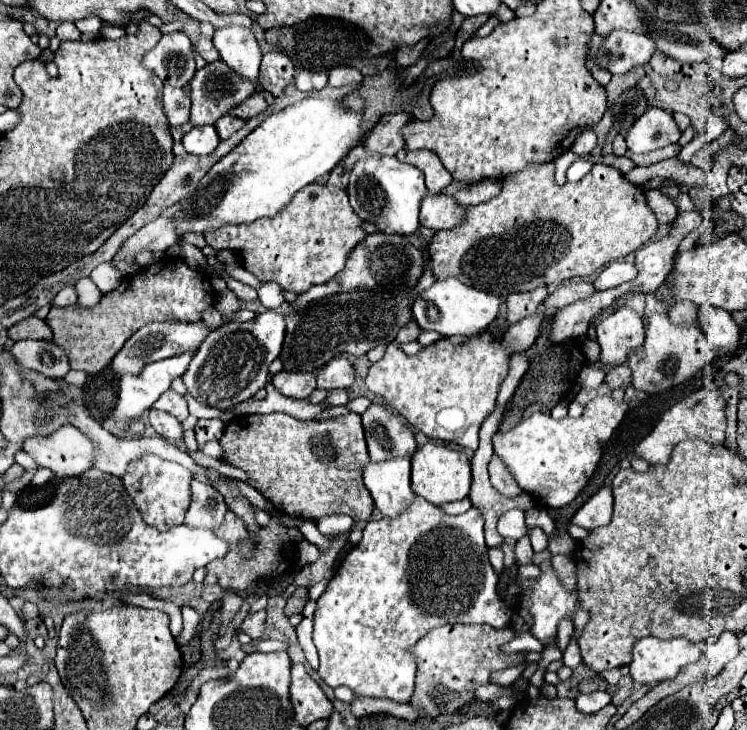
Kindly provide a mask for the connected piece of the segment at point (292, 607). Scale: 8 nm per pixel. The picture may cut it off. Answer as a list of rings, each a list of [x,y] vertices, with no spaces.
[[[297,588],[297,590],[291,594],[291,598],[287,600],[283,612],[285,612],[287,616],[291,616],[291,614],[299,614],[299,612],[303,610],[303,606],[307,604],[307,600],[309,600],[309,596],[307,596],[307,588]]]

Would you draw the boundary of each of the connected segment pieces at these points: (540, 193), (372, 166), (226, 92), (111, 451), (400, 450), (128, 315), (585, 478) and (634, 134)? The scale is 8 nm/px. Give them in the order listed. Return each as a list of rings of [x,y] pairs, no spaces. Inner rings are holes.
[[[547,162],[547,164],[533,164],[513,176],[509,176],[505,182],[503,182],[503,190],[499,196],[483,202],[483,204],[477,204],[477,206],[469,206],[465,208],[465,222],[453,230],[439,230],[433,240],[429,242],[429,264],[431,264],[431,270],[433,270],[433,276],[437,280],[441,278],[457,278],[461,280],[463,284],[469,284],[477,290],[485,290],[489,294],[497,294],[501,298],[513,294],[513,292],[527,292],[527,290],[535,290],[537,286],[549,286],[549,284],[561,284],[563,280],[569,280],[569,278],[575,278],[575,276],[591,276],[597,268],[605,266],[607,262],[613,262],[617,258],[623,258],[631,252],[635,252],[639,246],[643,246],[657,230],[657,220],[655,220],[655,214],[653,210],[647,206],[647,200],[645,200],[645,194],[639,190],[639,202],[637,202],[637,186],[631,184],[619,170],[607,166],[607,164],[595,164],[591,168],[591,172],[581,178],[579,182],[565,182],[565,188],[557,186],[555,184],[555,166],[553,162]]]
[[[371,156],[353,166],[347,194],[353,210],[363,222],[375,224],[383,234],[409,236],[419,228],[419,208],[423,196],[427,194],[427,188],[419,168],[403,164],[397,158]],[[381,196],[385,204],[381,204]]]
[[[221,60],[213,62],[213,64],[207,64],[205,68],[197,70],[195,76],[191,78],[189,86],[191,86],[191,94],[189,94],[189,98],[191,98],[191,116],[189,116],[189,122],[193,126],[215,124],[221,116],[229,114],[231,108],[235,108],[237,104],[241,104],[243,100],[247,100],[253,94],[253,84],[243,80],[241,76],[237,76]]]
[[[69,400],[67,408],[69,408],[71,424],[79,428],[85,436],[89,436],[89,440],[95,446],[97,452],[95,468],[121,478],[125,474],[127,464],[143,456],[143,438],[113,436],[97,420],[93,420],[87,414],[87,410],[75,400]]]
[[[371,404],[371,408],[361,418],[369,456],[373,462],[391,460],[397,456],[411,456],[417,450],[413,432],[401,422],[397,414],[393,414],[385,406]]]
[[[161,258],[153,266],[141,270],[135,276],[127,276],[113,290],[103,294],[101,302],[93,308],[79,306],[51,306],[47,324],[53,330],[53,342],[67,352],[73,370],[83,370],[87,374],[97,374],[121,346],[149,322],[179,320],[179,322],[199,322],[207,308],[213,308],[215,294],[203,272],[197,272],[185,264],[181,258]]]
[[[595,396],[579,418],[555,420],[549,414],[535,412],[523,418],[515,428],[493,436],[495,454],[507,466],[515,482],[529,492],[541,506],[563,508],[589,482],[603,448],[627,412],[627,402],[613,402],[611,396]]]
[[[653,106],[641,118],[637,118],[625,140],[631,152],[643,154],[663,148],[667,144],[675,144],[679,136],[681,130],[677,128],[673,116],[667,114],[663,108]]]

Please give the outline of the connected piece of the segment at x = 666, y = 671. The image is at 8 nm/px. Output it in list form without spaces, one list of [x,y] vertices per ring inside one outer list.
[[[647,636],[639,640],[633,648],[631,678],[637,684],[659,684],[671,680],[679,670],[691,662],[697,662],[701,656],[701,646],[687,638],[657,640]]]

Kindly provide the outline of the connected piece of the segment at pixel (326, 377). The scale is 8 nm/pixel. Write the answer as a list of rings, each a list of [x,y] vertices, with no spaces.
[[[337,356],[321,370],[321,374],[317,378],[317,388],[325,388],[325,390],[349,388],[353,382],[355,382],[353,364],[347,358]]]

